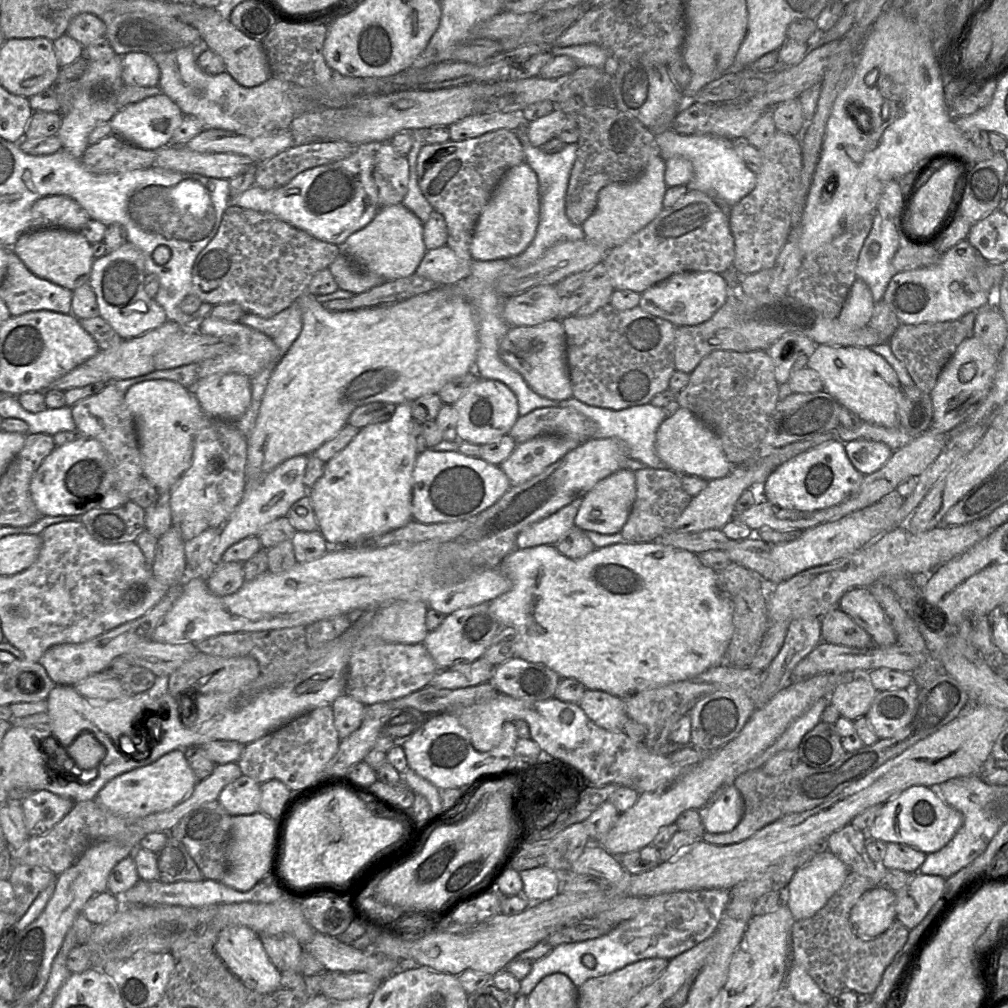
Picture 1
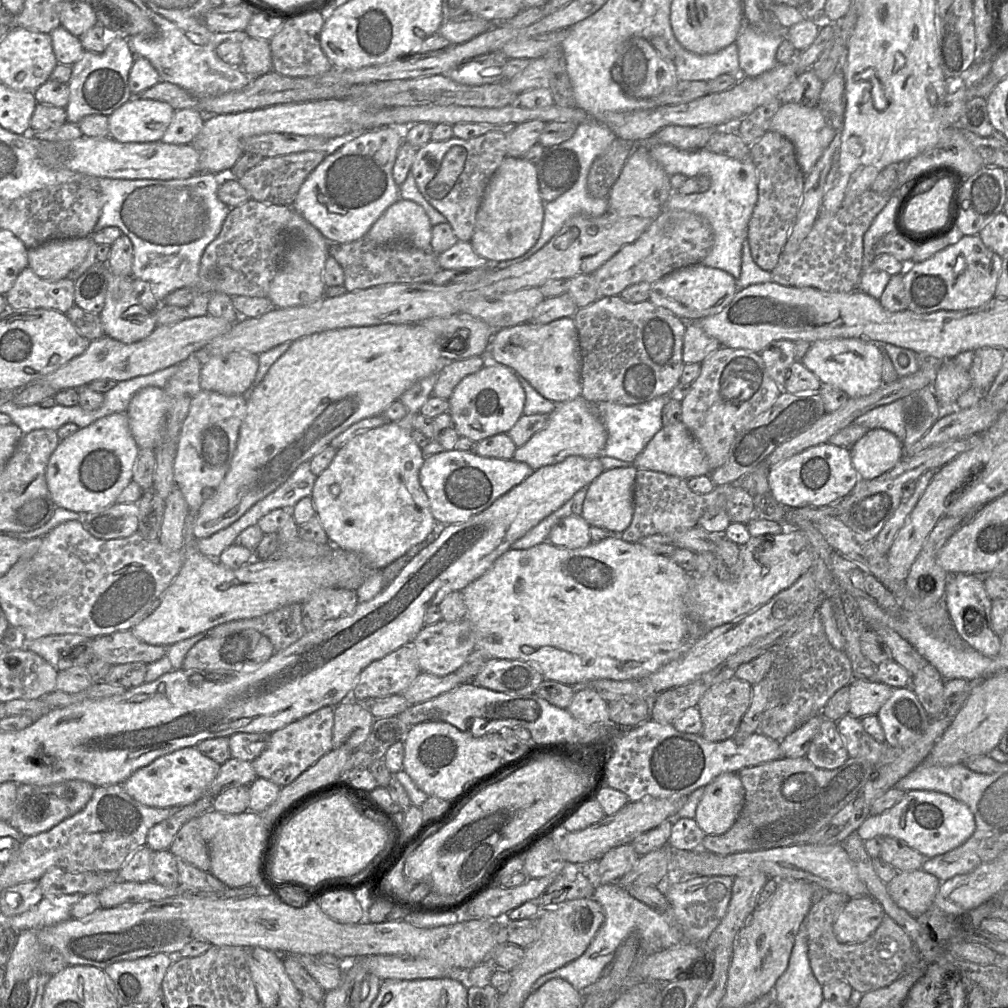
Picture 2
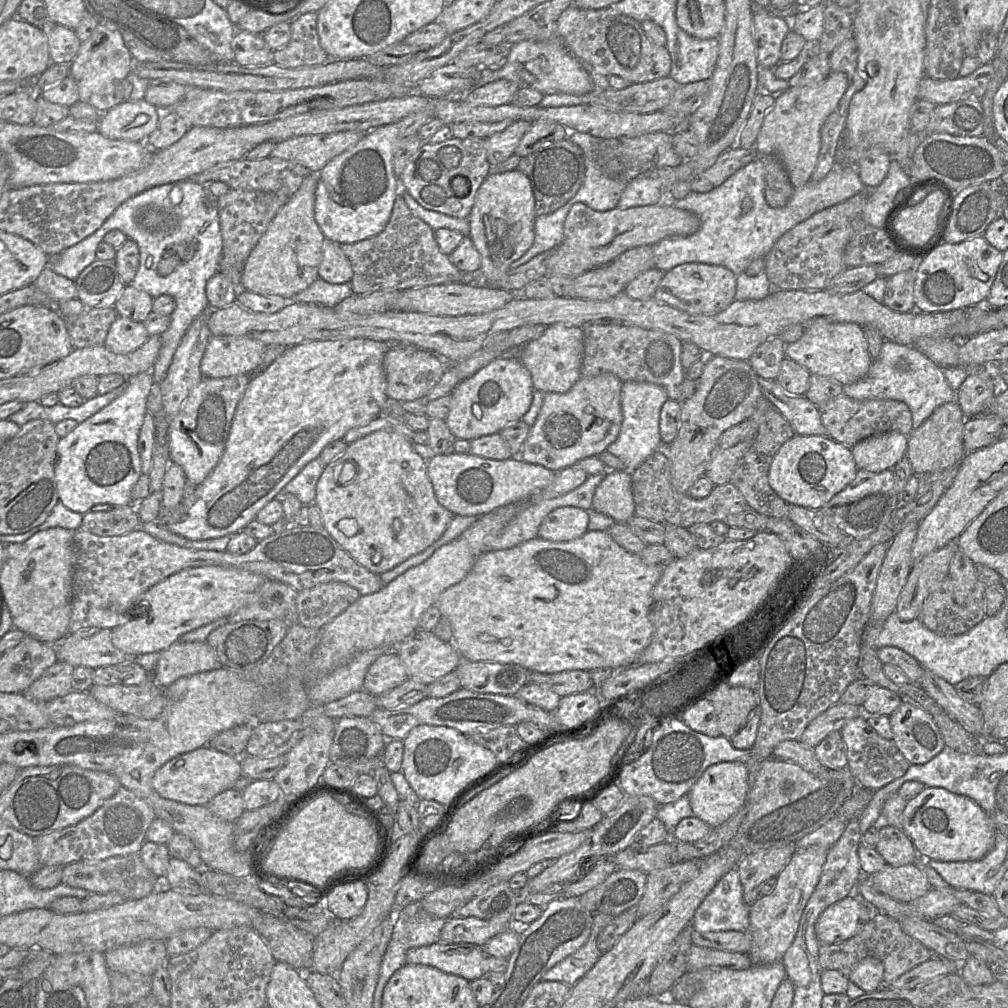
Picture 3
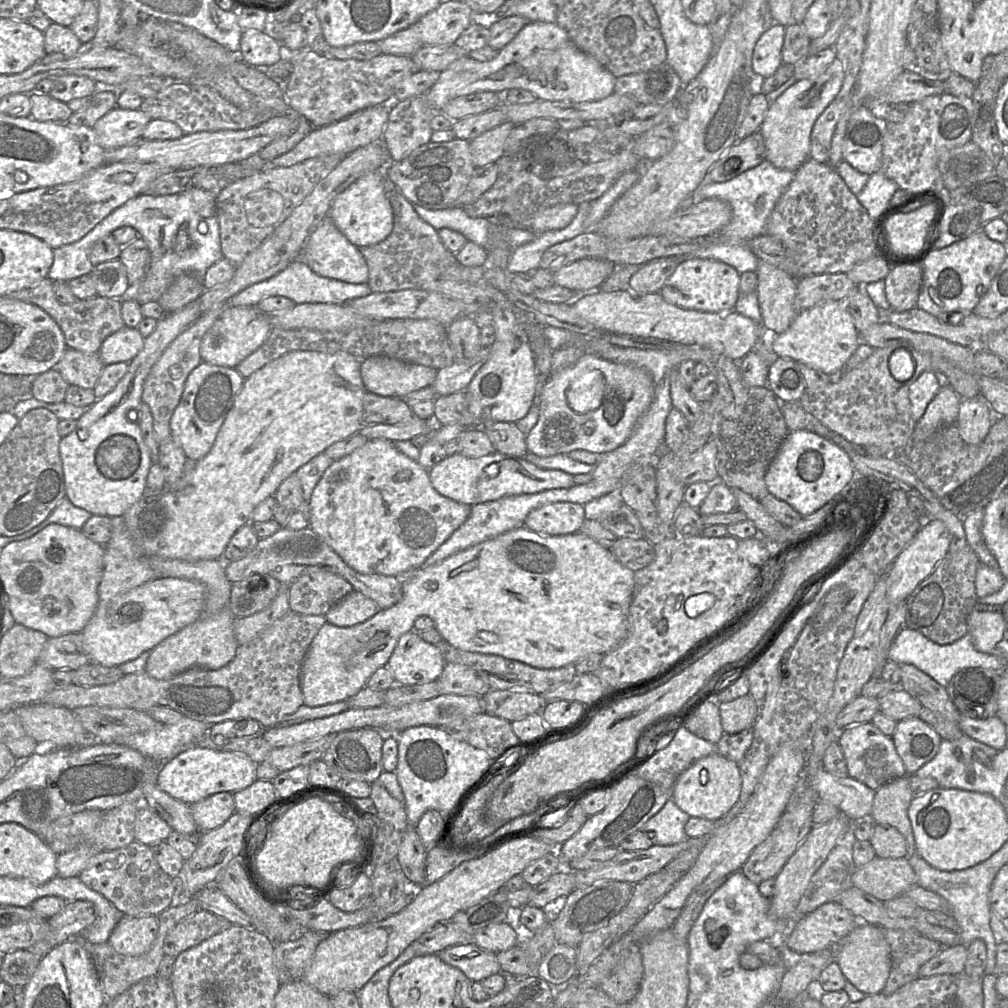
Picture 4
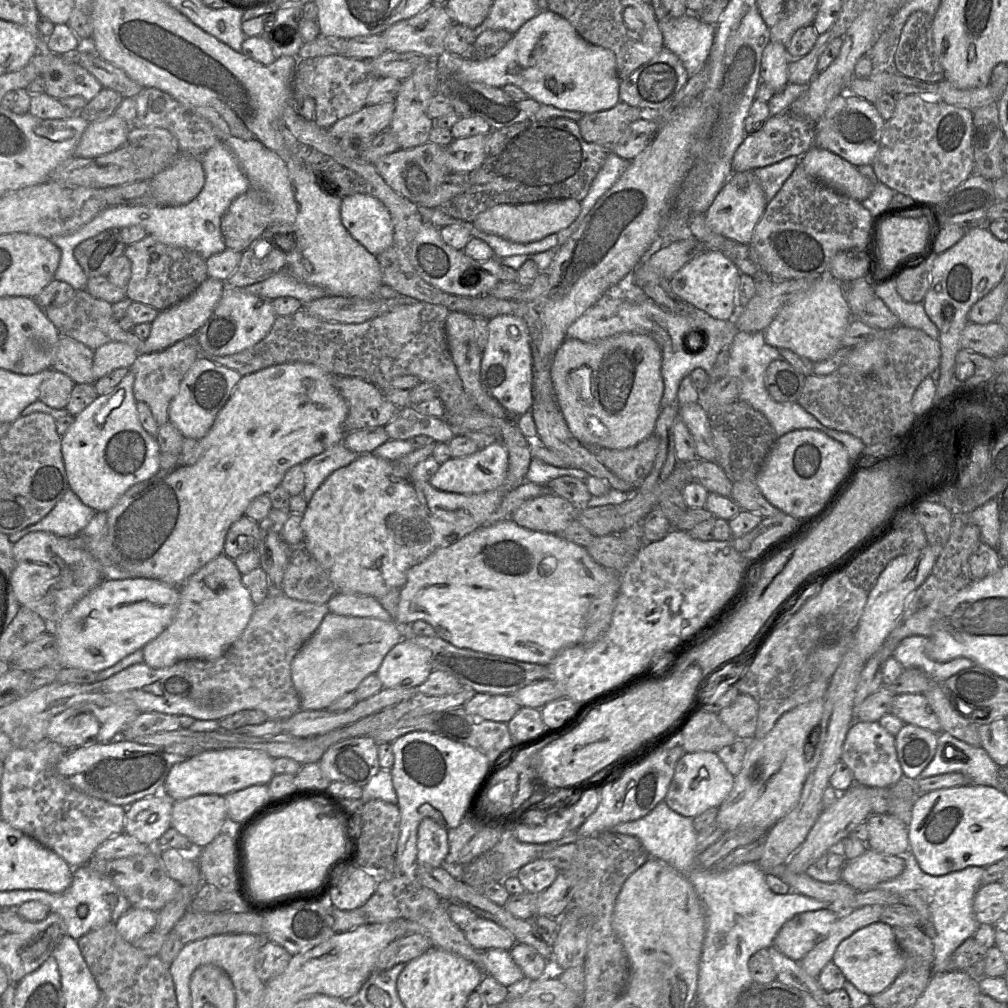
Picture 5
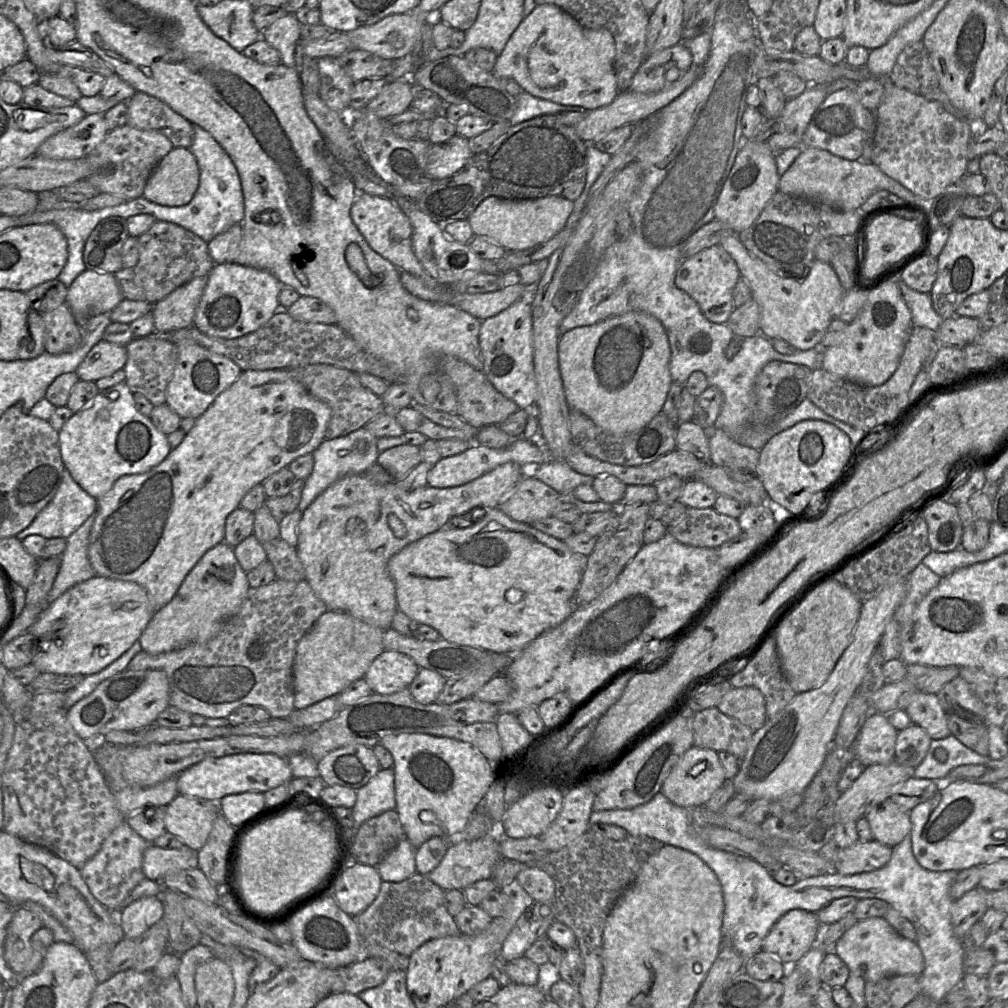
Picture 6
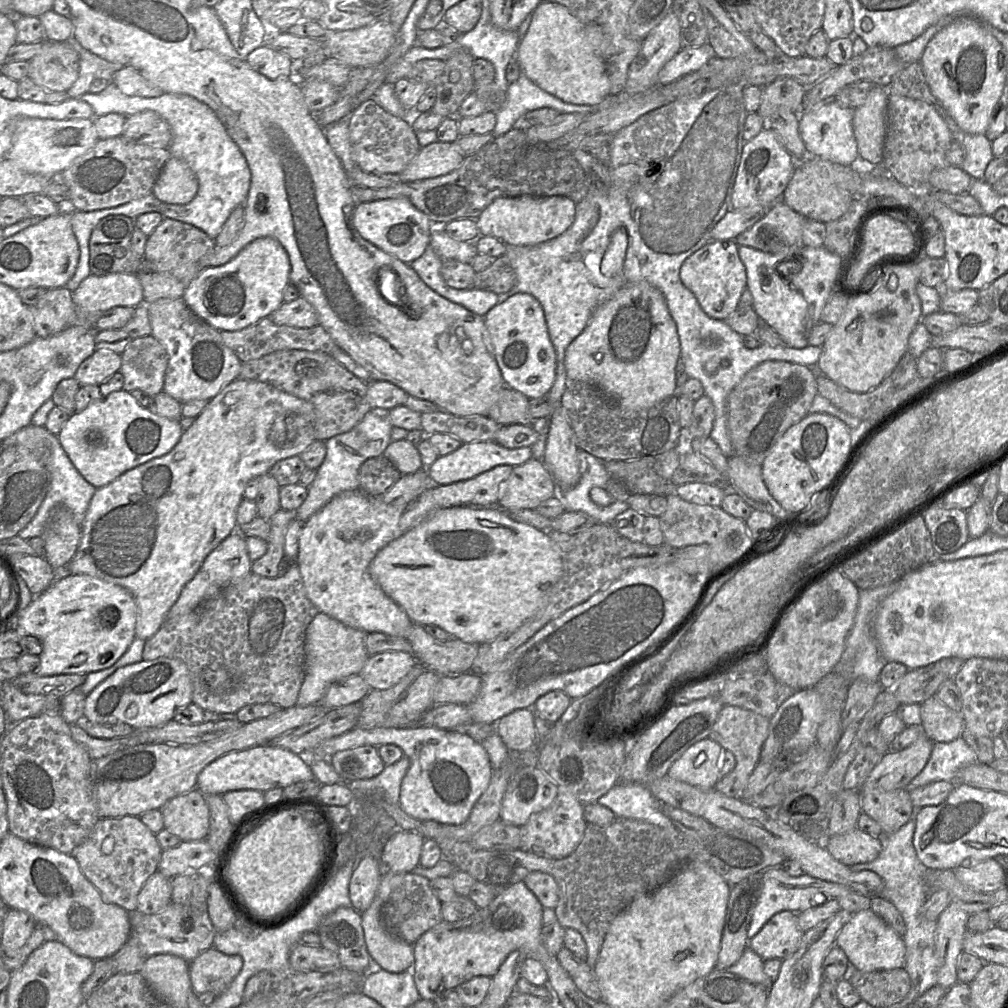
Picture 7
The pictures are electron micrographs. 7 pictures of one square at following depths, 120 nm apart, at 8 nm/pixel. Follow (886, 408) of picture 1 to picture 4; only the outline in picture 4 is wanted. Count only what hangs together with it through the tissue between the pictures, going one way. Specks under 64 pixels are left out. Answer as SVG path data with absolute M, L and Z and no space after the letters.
M827 301L801 310L783 333L770 336L770 345L778 357L789 358L816 368L827 375L839 371L861 343L846 301Z

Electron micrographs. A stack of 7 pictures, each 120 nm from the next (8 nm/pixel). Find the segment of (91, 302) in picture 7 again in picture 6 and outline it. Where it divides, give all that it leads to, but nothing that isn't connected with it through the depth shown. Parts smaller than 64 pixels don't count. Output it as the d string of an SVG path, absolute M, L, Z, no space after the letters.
M86 269L68 288L66 303L76 320L110 313L124 300L115 274Z

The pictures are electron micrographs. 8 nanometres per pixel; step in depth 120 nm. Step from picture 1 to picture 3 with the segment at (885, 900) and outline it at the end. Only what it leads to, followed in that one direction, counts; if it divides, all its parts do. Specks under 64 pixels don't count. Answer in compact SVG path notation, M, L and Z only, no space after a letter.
M850 895L827 907L819 916L815 932L820 945L844 942L873 918L875 910L857 895Z

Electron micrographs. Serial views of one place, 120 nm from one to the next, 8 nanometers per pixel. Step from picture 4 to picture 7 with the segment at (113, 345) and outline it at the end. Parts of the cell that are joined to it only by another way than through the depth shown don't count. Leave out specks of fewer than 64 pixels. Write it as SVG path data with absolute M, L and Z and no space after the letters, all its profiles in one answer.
M96 350L80 364L74 378L80 386L99 386L106 378L119 371L121 363L120 354L110 350Z

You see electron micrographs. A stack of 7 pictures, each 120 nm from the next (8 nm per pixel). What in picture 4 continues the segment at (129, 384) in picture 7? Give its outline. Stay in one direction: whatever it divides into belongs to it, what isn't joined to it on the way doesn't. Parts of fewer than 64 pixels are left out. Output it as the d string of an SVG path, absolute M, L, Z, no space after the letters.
M222 303L222 305L201 315L195 323L179 334L165 349L146 377L143 385L142 401L148 405L152 413L154 439L159 445L171 438L170 420L180 401L186 379L190 372L203 362L200 356L201 341L209 327L224 309L225 305Z

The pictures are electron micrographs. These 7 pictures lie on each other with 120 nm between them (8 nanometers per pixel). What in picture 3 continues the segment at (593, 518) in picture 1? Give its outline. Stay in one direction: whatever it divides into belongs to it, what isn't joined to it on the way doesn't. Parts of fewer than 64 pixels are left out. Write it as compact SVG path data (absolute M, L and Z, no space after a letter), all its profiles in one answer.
M608 452L597 457L608 471L595 490L592 508L610 516L616 523L625 524L634 515L631 473L623 471L622 461Z

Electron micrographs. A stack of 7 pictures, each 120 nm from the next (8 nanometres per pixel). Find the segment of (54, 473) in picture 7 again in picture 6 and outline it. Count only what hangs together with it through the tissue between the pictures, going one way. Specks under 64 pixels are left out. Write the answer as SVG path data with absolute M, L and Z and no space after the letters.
M65 469L53 499L16 538L22 541L29 535L40 535L45 539L67 539L96 511L97 500L87 494Z

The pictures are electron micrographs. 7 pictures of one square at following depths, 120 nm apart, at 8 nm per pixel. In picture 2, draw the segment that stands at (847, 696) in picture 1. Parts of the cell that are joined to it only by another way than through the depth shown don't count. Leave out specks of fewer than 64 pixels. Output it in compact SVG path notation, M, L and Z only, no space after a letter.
M853 679L848 689L850 699L848 714L859 719L868 715L877 715L894 690L880 682L858 679Z

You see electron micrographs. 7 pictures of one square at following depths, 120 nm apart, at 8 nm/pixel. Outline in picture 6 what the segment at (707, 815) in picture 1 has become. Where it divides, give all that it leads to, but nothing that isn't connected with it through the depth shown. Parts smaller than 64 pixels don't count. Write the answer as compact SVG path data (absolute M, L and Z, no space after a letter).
M692 746L673 766L662 785L661 792L674 805L692 809L705 805L725 780L725 769L718 752Z

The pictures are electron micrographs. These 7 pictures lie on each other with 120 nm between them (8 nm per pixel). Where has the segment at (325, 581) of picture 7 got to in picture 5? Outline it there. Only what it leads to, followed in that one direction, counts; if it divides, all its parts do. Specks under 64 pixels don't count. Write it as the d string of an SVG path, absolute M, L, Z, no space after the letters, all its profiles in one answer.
M450 312L446 338L463 387L477 408L496 420L502 442L508 451L508 472L498 488L474 494L441 491L429 482L415 480L411 470L377 456L360 454L349 465L331 473L316 490L302 514L303 548L328 572L338 593L360 594L379 599L392 589L401 589L410 568L424 561L435 550L451 545L487 524L504 497L523 484L532 459L530 443L504 407L481 383L480 350L474 317Z

